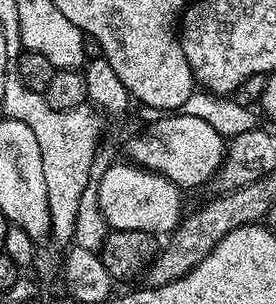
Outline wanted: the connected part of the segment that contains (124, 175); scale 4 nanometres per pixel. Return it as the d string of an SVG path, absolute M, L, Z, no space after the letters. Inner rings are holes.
M112 165L104 174L99 174L95 184L98 203L105 223L109 230L125 229L126 231L146 231L153 235L171 234L180 224L180 197L182 191L170 179L160 173L152 173L149 169L142 169L138 165Z

